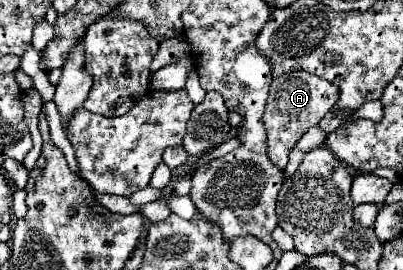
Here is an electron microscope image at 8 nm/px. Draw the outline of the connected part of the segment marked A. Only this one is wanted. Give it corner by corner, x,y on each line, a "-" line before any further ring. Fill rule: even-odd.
298,71
298,73
286,73
286,77
278,77
270,85
270,95
264,111
264,125
268,131
266,151
270,161
284,171
288,165
288,155
292,147
298,143
298,139
336,105
340,95
340,89
336,85
330,85
326,79
320,79
312,73

